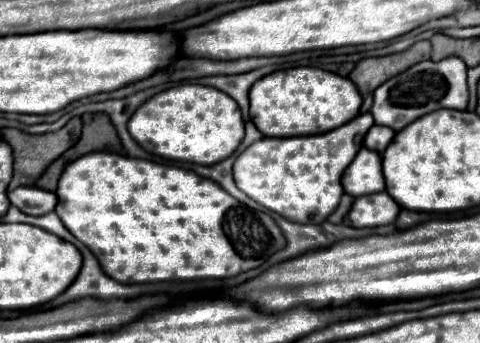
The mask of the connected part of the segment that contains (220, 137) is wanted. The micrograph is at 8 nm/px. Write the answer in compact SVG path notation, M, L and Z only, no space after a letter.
M178 85L142 103L128 121L128 131L136 143L152 155L172 161L216 165L240 147L244 121L240 107L226 93L206 85Z

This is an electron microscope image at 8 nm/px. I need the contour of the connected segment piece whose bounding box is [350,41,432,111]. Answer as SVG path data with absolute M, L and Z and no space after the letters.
M418 41L404 53L386 55L386 57L370 57L370 59L358 61L354 71L350 73L350 79L354 81L354 85L358 87L362 99L364 99L362 111L370 111L372 91L378 85L400 75L404 69L408 69L424 59L430 59L430 51L432 51L430 41Z

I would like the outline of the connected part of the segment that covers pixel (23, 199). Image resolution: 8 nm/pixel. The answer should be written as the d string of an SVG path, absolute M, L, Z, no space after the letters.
M18 187L8 193L8 199L14 207L28 215L44 215L54 211L58 197L56 193L44 191L40 187Z

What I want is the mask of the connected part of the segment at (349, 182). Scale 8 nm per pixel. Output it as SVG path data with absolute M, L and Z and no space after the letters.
M362 147L354 157L352 165L344 171L342 187L352 197L362 197L364 193L380 193L384 191L384 175L382 175L382 157L380 153Z

